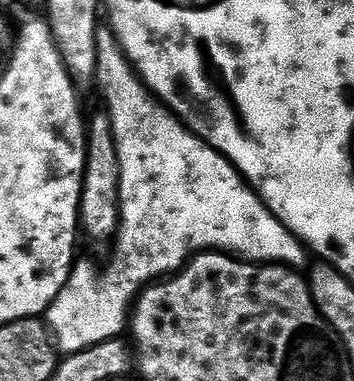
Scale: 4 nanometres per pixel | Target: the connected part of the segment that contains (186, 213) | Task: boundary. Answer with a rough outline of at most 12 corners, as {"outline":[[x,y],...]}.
{"outline":[[109,27],[120,162],[110,269],[44,313],[57,351],[127,331],[143,287],[213,250],[307,267],[230,161],[155,99]]}

